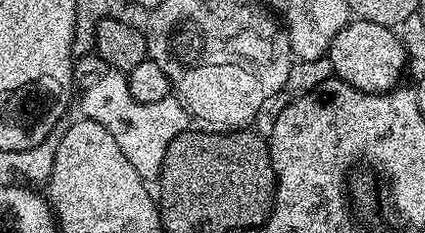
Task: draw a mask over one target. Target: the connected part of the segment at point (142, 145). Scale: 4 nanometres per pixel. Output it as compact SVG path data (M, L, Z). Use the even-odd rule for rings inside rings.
M115 70L105 71L105 76L100 76L84 92L84 97L80 100L80 108L83 119L98 122L98 126L103 126L110 135L114 137L114 142L118 142L122 154L126 154L126 159L130 161L130 166L138 170L138 174L146 182L156 182L160 179L162 170L162 158L166 158L166 150L178 134L189 131L190 117L183 104L175 95L169 94L162 98L162 102L137 102L130 94L128 77L123 72Z

